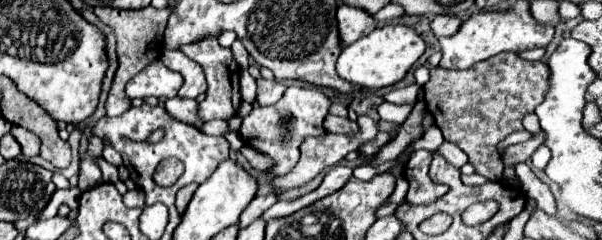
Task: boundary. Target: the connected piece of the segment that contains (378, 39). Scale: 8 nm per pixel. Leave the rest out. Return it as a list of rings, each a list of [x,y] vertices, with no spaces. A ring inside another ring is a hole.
[[[383,24],[341,52],[337,60],[337,74],[347,82],[367,88],[391,86],[403,80],[403,76],[409,72],[409,68],[419,60],[423,52],[425,52],[425,42],[411,26]]]

